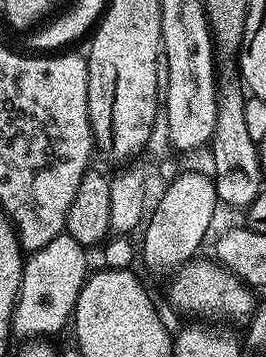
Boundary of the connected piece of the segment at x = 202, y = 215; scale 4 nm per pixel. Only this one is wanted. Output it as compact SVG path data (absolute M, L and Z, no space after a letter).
M195 171L177 174L163 188L163 196L160 197L155 212L150 212L142 228L141 259L155 271L171 273L196 258L198 251L195 250L202 245L203 238L211 227L211 218L215 215L215 207L217 208L217 196L214 182Z

